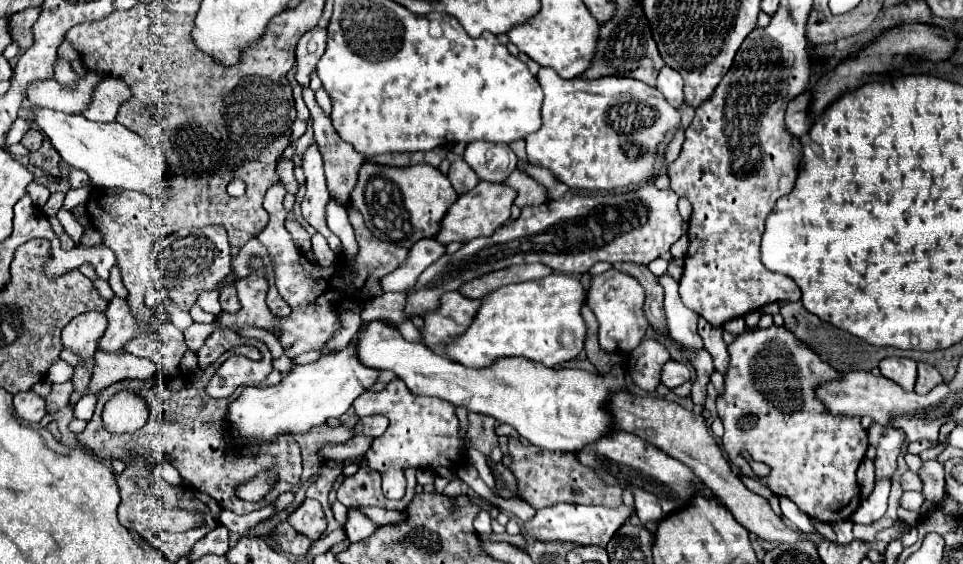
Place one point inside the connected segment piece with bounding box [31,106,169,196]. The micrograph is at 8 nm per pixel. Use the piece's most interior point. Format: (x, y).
(114, 157)

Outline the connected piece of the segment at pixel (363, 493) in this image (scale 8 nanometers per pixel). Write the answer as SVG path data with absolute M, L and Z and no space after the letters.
M361 466L353 476L345 478L337 488L337 500L345 506L379 506L379 508L405 508L415 496L415 470L407 472L407 492L401 500L389 500L381 492L381 476L367 466Z

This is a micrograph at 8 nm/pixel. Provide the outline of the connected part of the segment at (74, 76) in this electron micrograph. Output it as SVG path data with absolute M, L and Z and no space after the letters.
M57 60L57 68L55 68L55 80L63 86L63 88L73 88L83 76L79 76L71 66L69 62L65 60Z

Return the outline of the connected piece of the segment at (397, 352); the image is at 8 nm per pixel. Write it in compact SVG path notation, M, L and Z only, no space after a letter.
M381 320L367 322L365 326L359 328L357 338L353 340L357 358L361 360L363 366L375 368L375 370L391 370L399 380L407 384L407 388L417 394L417 396L433 396L441 398L447 402L453 402L455 406L461 406L469 412L477 414L487 414L493 416L495 420L513 426L521 438L529 440L531 444L547 450L565 450L565 452L575 452L577 448L591 444L595 438L605 436L613 428L613 420L605 410L605 402L609 396L617 390L625 390L625 380L623 378L613 378L613 376L597 376L589 374L585 370L565 370L565 368L545 368L541 364L535 364L525 358L497 358L491 366L487 368L469 368L463 364L457 364L449 358L443 358L429 350L423 344L409 342L401 336L397 328L391 324L383 324Z

